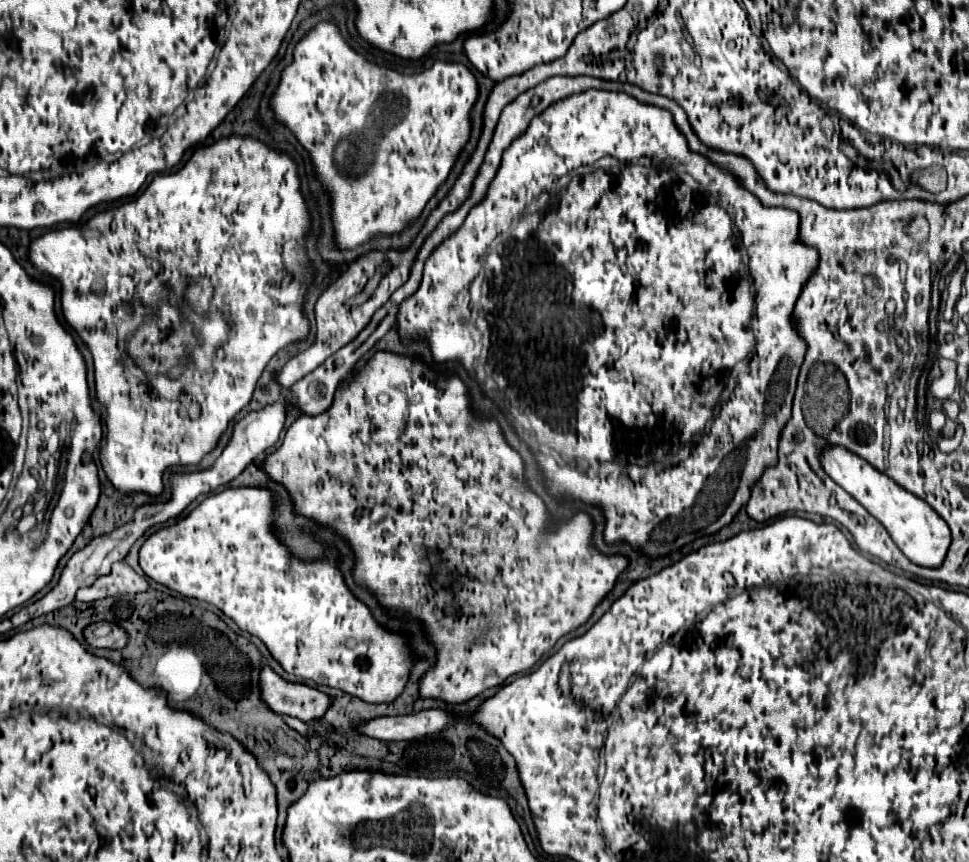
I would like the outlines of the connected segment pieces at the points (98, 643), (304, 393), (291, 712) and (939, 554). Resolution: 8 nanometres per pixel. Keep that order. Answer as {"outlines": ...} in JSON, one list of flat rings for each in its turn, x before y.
{"outlines":[[[108,620,90,624,84,630,84,636,94,648,124,648,128,644,128,632]],[[392,302,384,304,384,306,374,314,372,322,370,322,350,344,346,344,344,348,340,348,340,350,338,350,336,354,332,354,322,366,318,366,314,372,306,374,302,380,298,380,298,382,290,388,292,396,296,396,296,406,298,406,304,414,316,416,316,414,322,414,322,412,326,412,326,410,330,408,330,404,332,404,332,400,334,400,334,392,336,392,338,386,348,378,348,374,352,372,354,364,394,326,394,322,396,322,396,308,398,308,396,302,394,302,394,304,392,304]],[[264,666,260,674,262,700,278,714,292,716,302,722,322,718,332,704,332,698,306,684,294,684,280,678,270,666]],[[826,446,822,454,822,468,836,484,840,484,848,494,852,494,886,528,890,538,898,544,898,548,908,560,928,568,940,566,940,560,944,560,952,538,948,524,930,508,930,504,900,488,888,476,872,468,866,460,840,446]]]}

